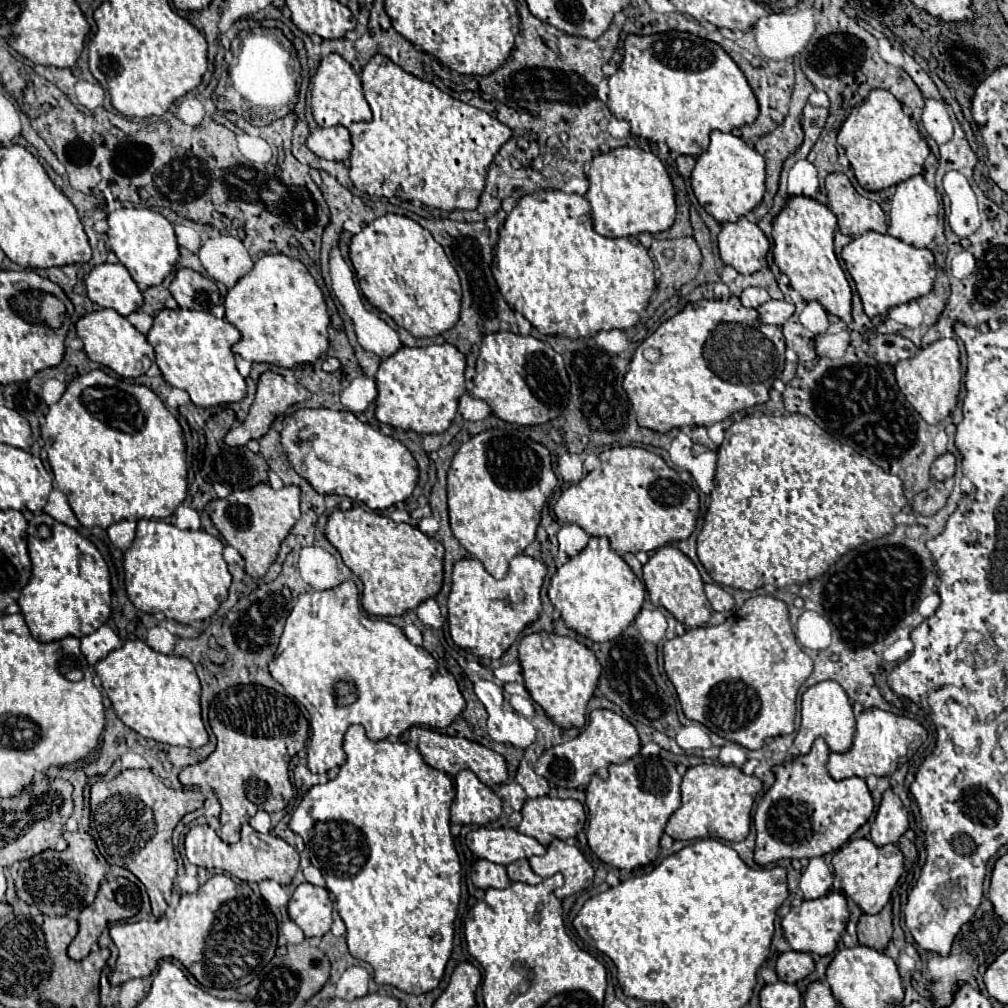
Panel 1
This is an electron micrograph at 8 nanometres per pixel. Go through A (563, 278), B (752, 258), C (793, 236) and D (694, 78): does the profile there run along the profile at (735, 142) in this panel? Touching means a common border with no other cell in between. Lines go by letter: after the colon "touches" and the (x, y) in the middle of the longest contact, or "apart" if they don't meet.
A: apart
B: touches (733, 222)
C: apart
D: touches (709, 138)

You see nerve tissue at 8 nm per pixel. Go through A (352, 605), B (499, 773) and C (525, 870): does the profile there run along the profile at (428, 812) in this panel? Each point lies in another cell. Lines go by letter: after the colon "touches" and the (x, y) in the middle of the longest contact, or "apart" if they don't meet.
A: touches (367, 736)
B: touches (427, 763)
C: apart

